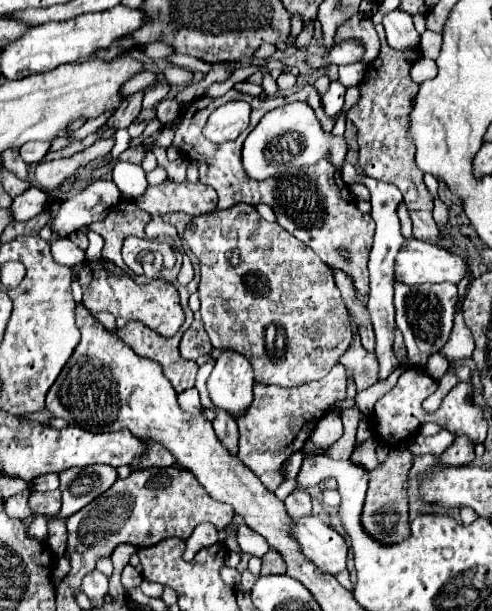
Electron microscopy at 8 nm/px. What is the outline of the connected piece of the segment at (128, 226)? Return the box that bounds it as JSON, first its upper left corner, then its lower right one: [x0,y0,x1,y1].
[90,201,150,274]

